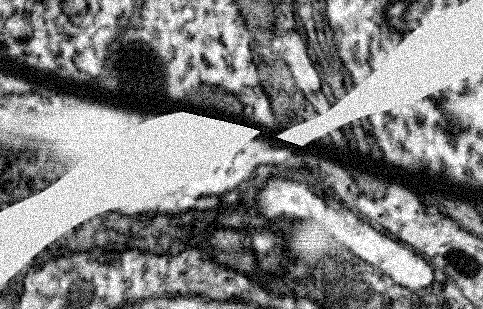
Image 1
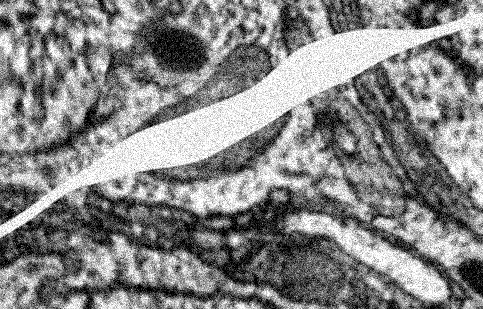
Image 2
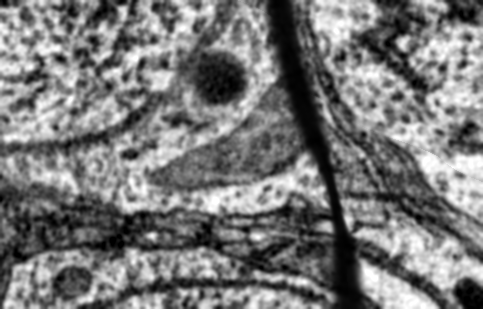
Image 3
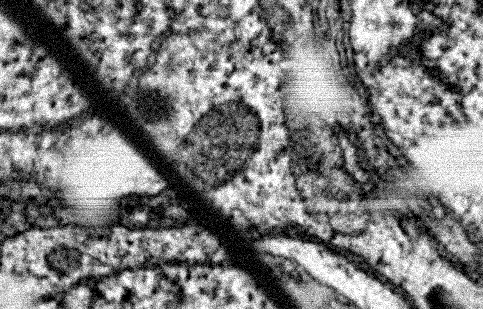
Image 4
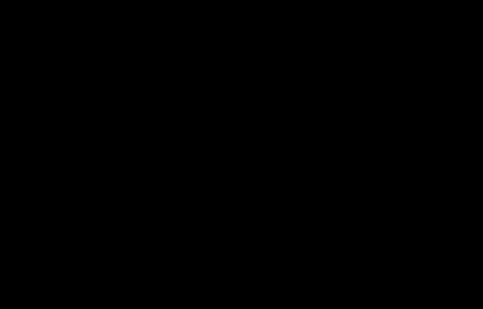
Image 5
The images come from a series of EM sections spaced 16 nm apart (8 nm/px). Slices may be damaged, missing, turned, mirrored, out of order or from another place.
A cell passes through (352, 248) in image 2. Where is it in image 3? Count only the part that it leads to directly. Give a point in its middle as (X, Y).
(411, 305)

